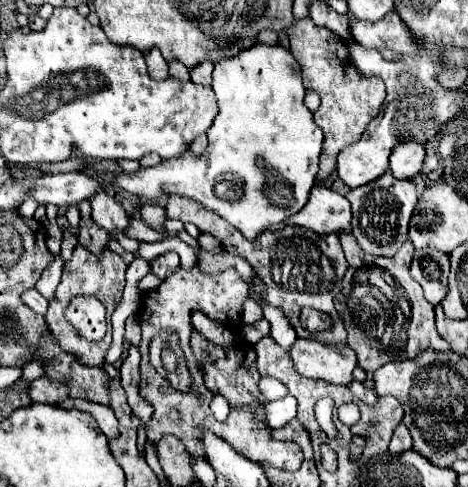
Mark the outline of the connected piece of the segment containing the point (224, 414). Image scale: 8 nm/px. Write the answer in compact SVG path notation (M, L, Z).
M215 396L215 398L213 398L211 410L213 410L213 416L215 416L219 422L225 422L225 420L229 418L229 412L231 412L231 408L229 408L229 404L227 404L227 400L225 400L223 396Z

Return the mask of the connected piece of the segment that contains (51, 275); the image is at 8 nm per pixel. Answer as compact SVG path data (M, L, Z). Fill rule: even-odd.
M57 258L55 262L51 262L51 264L43 270L39 282L35 284L35 288L37 288L47 300L51 300L51 296L53 296L57 284L59 284L59 280L61 280L61 268L63 268L63 262L61 262L61 258Z

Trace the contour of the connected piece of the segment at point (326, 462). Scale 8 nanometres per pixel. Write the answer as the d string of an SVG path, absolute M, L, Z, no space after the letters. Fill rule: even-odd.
M321 446L321 464L325 470L337 468L337 454L329 446Z

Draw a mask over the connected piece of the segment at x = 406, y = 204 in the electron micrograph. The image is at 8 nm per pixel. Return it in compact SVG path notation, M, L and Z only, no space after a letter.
M387 170L383 176L379 176L379 180L373 180L363 188L355 188L355 192L349 190L345 198L351 202L351 212L353 212L351 232L359 240L361 248L367 254L375 254L375 256L395 256L399 246L407 240L411 212L417 204L415 182L395 180L391 170Z

